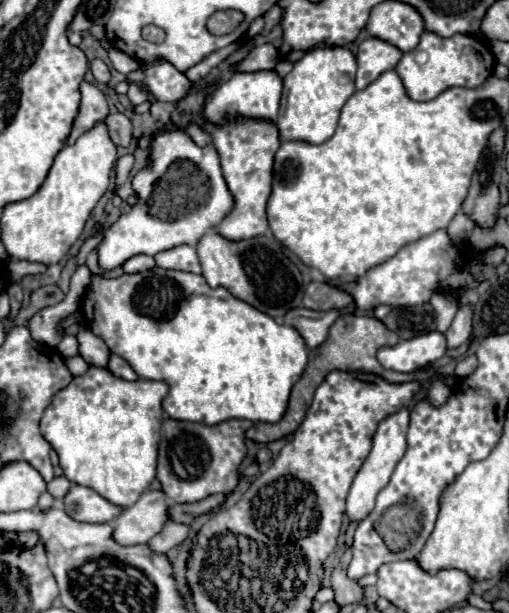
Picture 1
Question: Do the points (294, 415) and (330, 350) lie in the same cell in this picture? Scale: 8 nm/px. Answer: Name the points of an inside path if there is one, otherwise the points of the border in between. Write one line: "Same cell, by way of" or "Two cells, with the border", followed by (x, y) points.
Same cell, by way of (305, 382)

